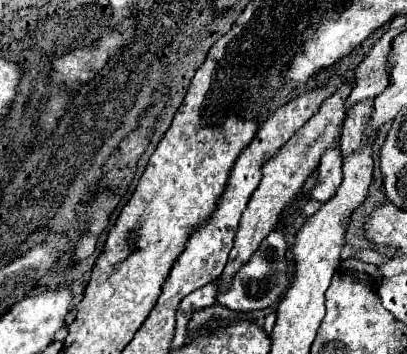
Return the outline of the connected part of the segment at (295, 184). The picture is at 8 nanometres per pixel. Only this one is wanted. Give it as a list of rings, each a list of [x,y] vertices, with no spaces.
[[[348,79],[346,85],[342,85],[332,97],[328,97],[322,103],[322,109],[310,121],[306,121],[306,125],[290,139],[290,143],[286,143],[286,147],[278,155],[274,155],[270,161],[264,163],[264,167],[262,167],[264,177],[262,177],[258,189],[254,191],[254,195],[250,197],[250,203],[240,219],[240,227],[238,227],[238,233],[234,239],[234,249],[230,251],[230,259],[222,271],[220,281],[230,281],[230,277],[234,277],[234,273],[238,273],[238,269],[242,265],[246,265],[246,261],[250,261],[250,257],[258,251],[258,245],[262,243],[262,239],[270,231],[276,229],[276,223],[278,223],[284,207],[298,195],[306,177],[318,167],[322,153],[328,147],[338,143],[340,125],[344,121],[344,101],[350,95],[350,89],[352,89],[352,79]]]

